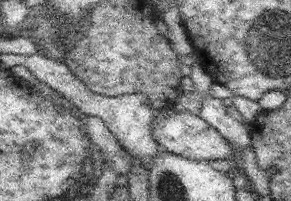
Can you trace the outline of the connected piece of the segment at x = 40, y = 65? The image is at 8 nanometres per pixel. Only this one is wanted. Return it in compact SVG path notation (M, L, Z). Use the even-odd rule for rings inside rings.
M40 51L35 53L34 56L26 55L24 66L32 72L34 78L58 91L83 114L101 118L102 122L117 138L119 144L128 150L128 154L134 154L140 159L141 157L152 158L152 156L156 156L161 152L160 144L152 134L152 121L156 119L157 111L149 104L146 94L138 92L117 97L99 95L86 87L84 82L78 80L78 77L74 75L65 62L52 60L42 53L40 56Z

